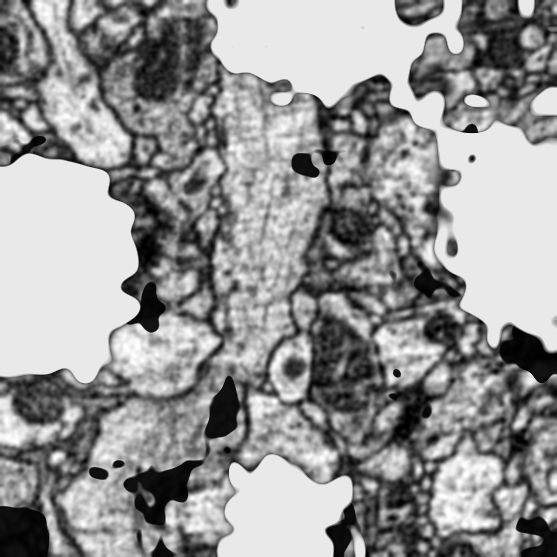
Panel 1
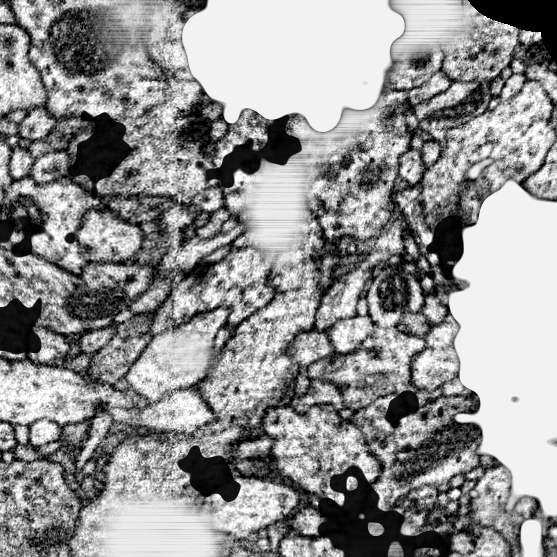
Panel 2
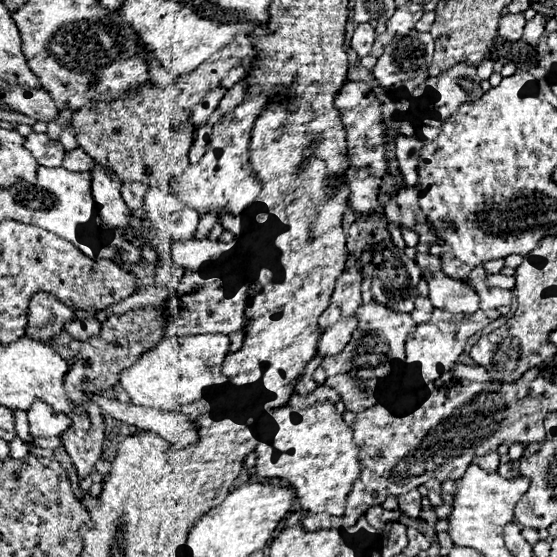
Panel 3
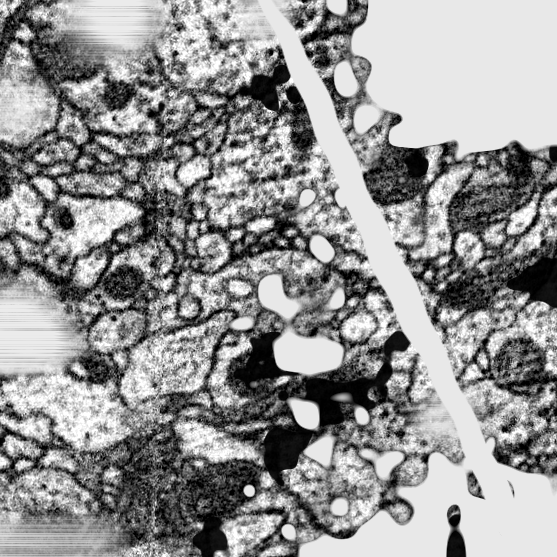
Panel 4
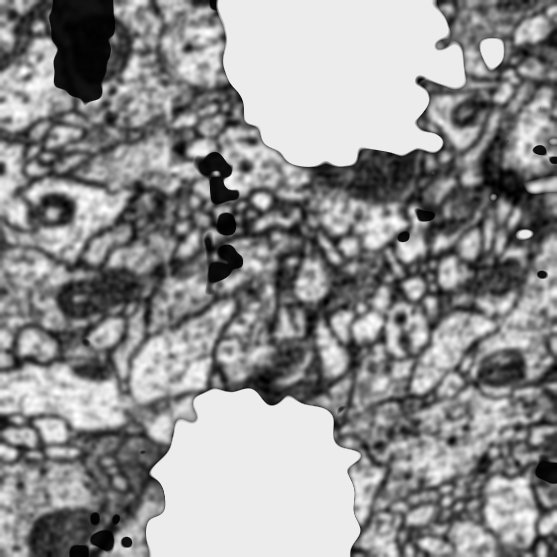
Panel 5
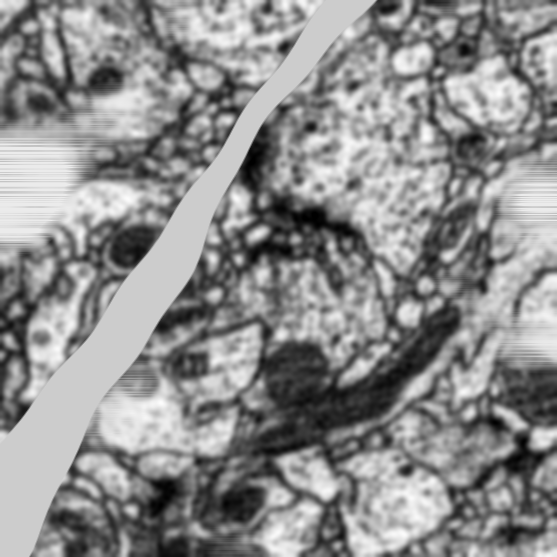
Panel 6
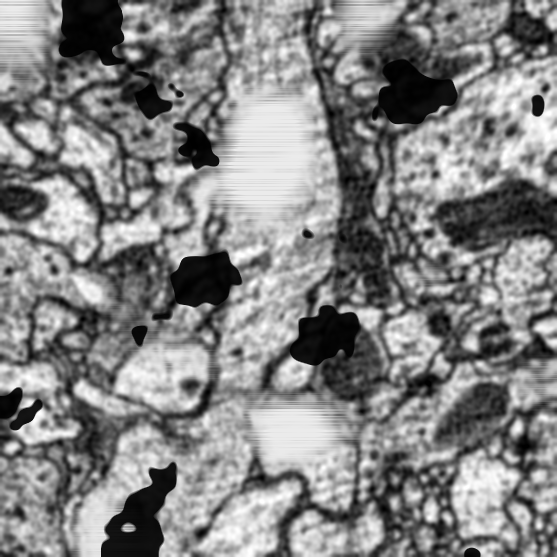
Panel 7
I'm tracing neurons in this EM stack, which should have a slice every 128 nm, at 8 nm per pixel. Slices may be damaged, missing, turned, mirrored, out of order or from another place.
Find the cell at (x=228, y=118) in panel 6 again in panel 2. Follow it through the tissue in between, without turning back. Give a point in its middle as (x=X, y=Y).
(x=217, y=128)

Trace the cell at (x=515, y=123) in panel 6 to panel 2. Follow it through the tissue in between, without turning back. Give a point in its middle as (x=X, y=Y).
(x=422, y=60)

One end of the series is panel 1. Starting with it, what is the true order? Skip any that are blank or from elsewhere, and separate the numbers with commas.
1, 7, 3, 2, 5, 4, 6

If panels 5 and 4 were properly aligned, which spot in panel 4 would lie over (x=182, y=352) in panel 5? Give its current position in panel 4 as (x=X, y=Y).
(x=176, y=355)

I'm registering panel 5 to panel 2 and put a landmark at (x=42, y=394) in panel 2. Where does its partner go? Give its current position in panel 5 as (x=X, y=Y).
(x=43, y=390)

